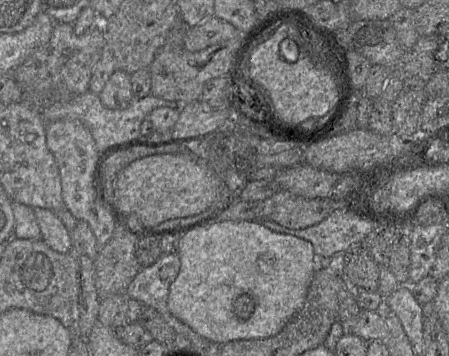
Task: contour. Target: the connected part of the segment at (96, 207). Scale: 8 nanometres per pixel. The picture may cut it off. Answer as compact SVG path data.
M58 120L46 123L47 146L57 163L66 208L77 219L88 223L98 245L104 246L111 238L116 224L108 209L100 202L92 186L92 172L98 150L90 131L79 121Z

